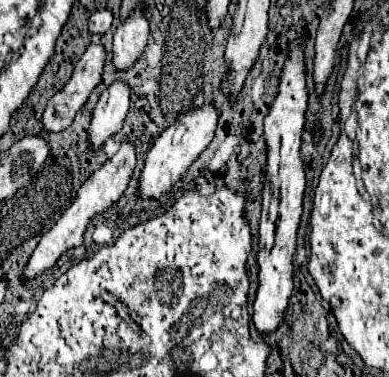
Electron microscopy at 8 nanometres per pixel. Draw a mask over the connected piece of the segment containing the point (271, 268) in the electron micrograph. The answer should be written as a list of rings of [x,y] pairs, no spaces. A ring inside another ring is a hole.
[[[301,40],[291,42],[289,60],[281,74],[279,94],[265,118],[267,140],[267,180],[263,186],[263,210],[259,220],[259,288],[253,302],[253,324],[259,334],[275,332],[285,318],[289,298],[293,294],[293,254],[297,244],[297,228],[301,222],[301,200],[305,190],[305,172],[301,160],[301,134],[307,110],[307,84]]]

